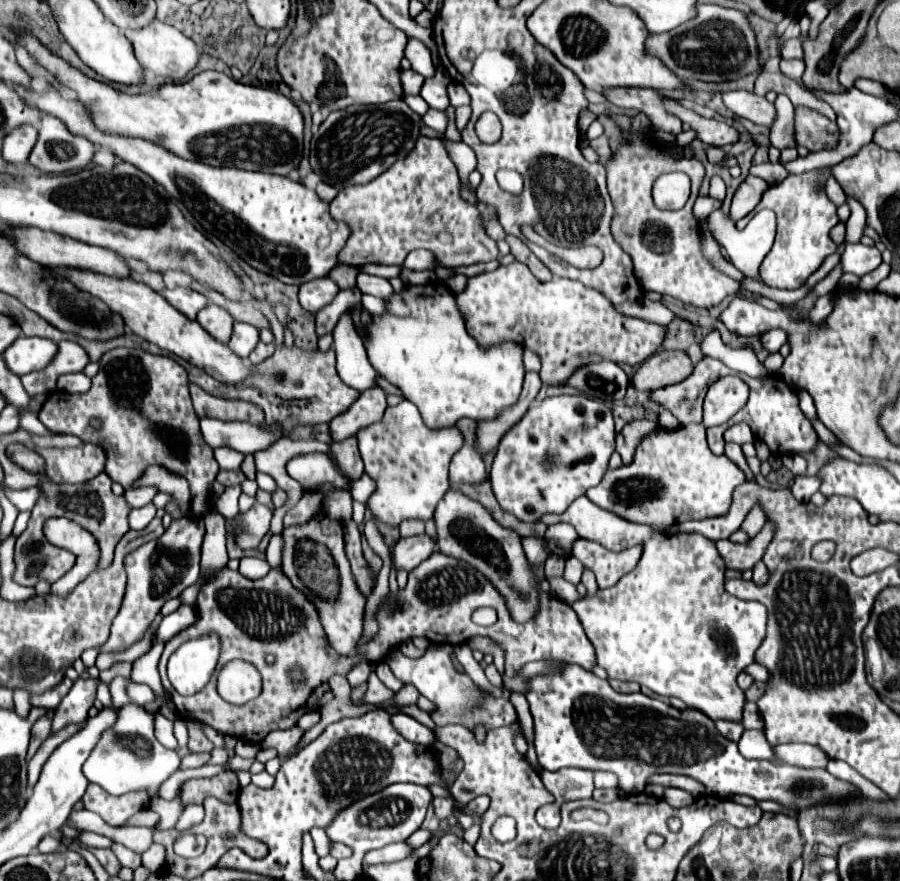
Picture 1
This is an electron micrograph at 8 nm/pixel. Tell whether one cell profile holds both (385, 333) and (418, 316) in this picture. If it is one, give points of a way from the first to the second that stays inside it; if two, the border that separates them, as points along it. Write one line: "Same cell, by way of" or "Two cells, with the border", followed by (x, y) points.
Same cell, by way of (400, 338)

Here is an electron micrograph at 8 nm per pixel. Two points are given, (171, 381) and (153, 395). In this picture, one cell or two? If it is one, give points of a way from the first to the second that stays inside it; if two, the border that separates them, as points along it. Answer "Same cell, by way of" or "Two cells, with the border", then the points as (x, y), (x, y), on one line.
Same cell, by way of (156, 385)

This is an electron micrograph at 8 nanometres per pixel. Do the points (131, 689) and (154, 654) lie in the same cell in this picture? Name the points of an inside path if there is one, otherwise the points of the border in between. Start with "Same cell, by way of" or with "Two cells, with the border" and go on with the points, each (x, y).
Two cells, with the border (132, 680), (137, 683), (147, 684), (155, 692), (155, 700), (153, 702), (150, 702), (149, 704), (146, 704), (144, 707)

